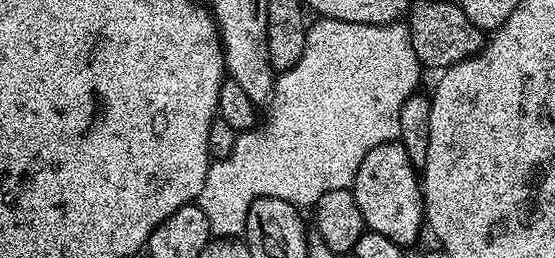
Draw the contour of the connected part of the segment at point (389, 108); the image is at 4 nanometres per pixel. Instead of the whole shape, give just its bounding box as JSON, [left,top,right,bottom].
[195,17,423,239]

